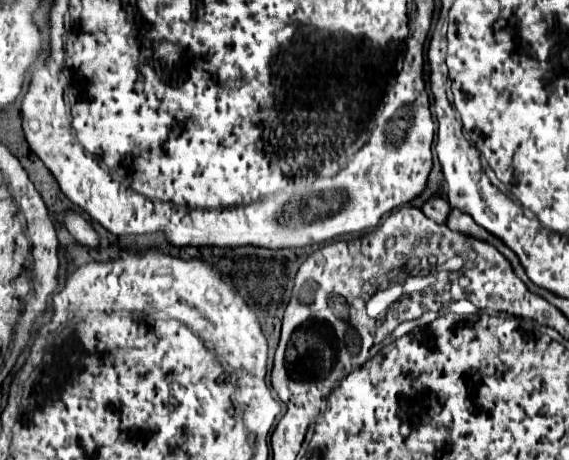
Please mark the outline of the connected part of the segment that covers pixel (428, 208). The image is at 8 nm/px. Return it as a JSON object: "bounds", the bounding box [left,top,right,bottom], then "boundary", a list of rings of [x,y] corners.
{"bounds":[421,199,449,223],"boundary":[[[427,199],[423,205],[421,205],[421,211],[427,215],[427,217],[433,217],[437,223],[445,223],[445,217],[449,213],[449,203],[445,199]]]}

